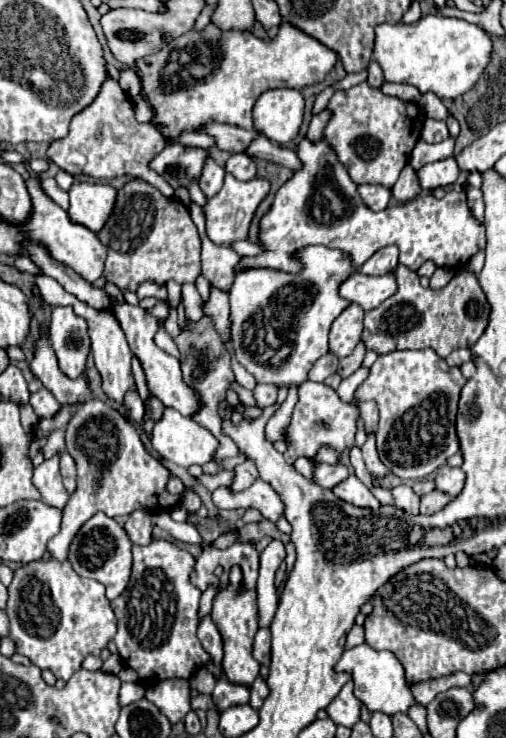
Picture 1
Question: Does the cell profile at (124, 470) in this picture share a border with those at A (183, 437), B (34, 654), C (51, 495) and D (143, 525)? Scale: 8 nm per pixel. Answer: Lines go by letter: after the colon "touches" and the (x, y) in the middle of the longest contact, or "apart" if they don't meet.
A: touches (152, 452)
B: touches (56, 558)
C: touches (66, 502)
D: touches (139, 509)

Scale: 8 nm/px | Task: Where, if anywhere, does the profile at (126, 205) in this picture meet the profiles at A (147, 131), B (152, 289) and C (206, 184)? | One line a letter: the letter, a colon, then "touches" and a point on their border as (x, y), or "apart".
A: touches (155, 187)
B: touches (151, 281)
C: apart

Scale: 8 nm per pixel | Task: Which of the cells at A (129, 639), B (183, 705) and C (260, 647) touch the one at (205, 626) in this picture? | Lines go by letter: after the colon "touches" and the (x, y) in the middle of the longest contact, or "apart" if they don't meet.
A: touches (203, 646)
B: apart
C: apart

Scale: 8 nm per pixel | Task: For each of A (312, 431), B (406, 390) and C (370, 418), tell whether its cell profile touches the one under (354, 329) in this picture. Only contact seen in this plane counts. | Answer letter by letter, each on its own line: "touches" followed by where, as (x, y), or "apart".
A: apart
B: apart
C: apart

